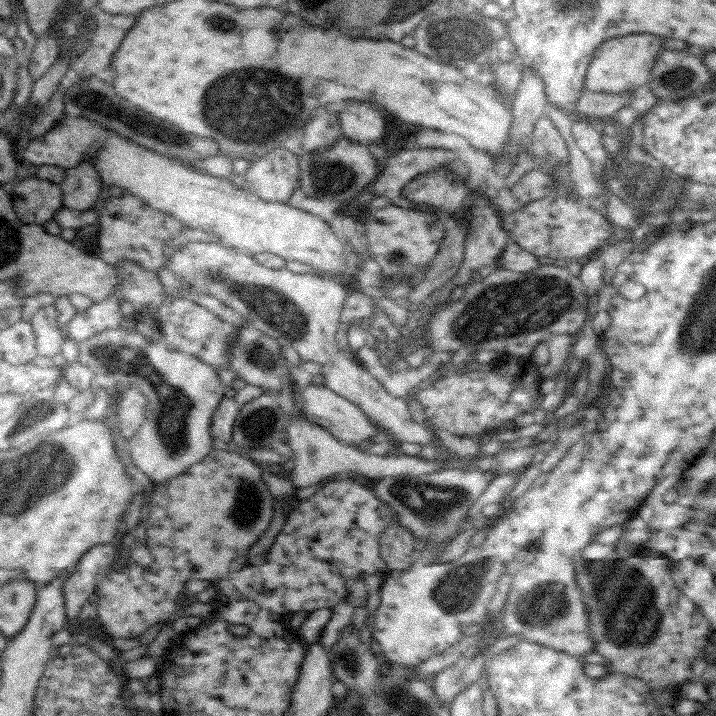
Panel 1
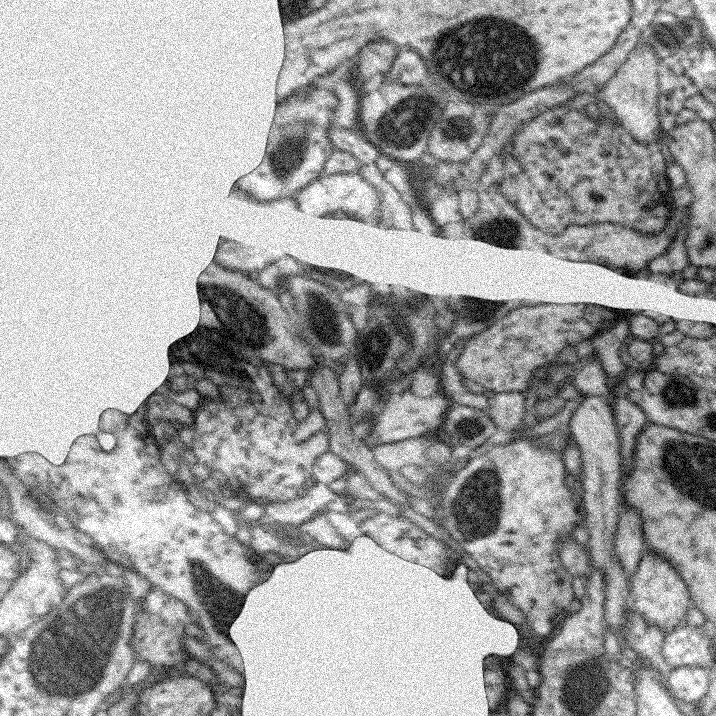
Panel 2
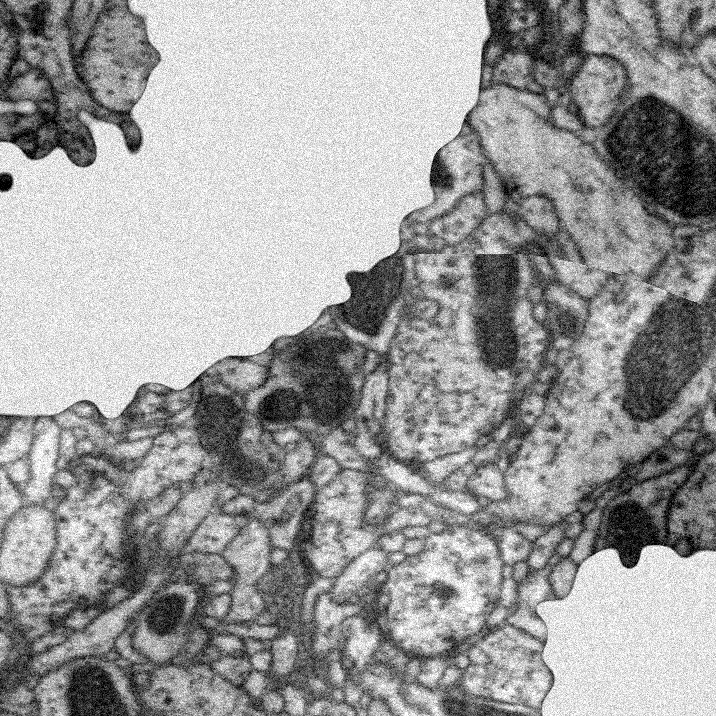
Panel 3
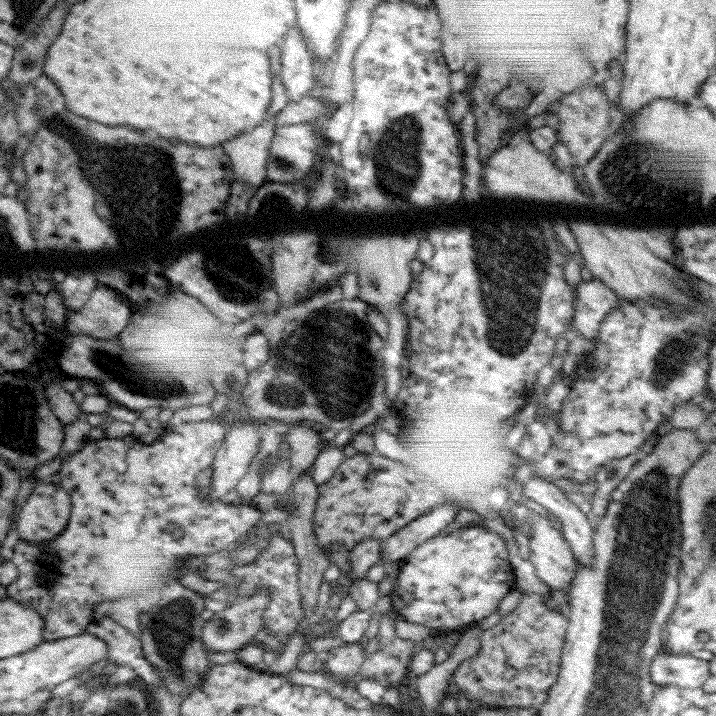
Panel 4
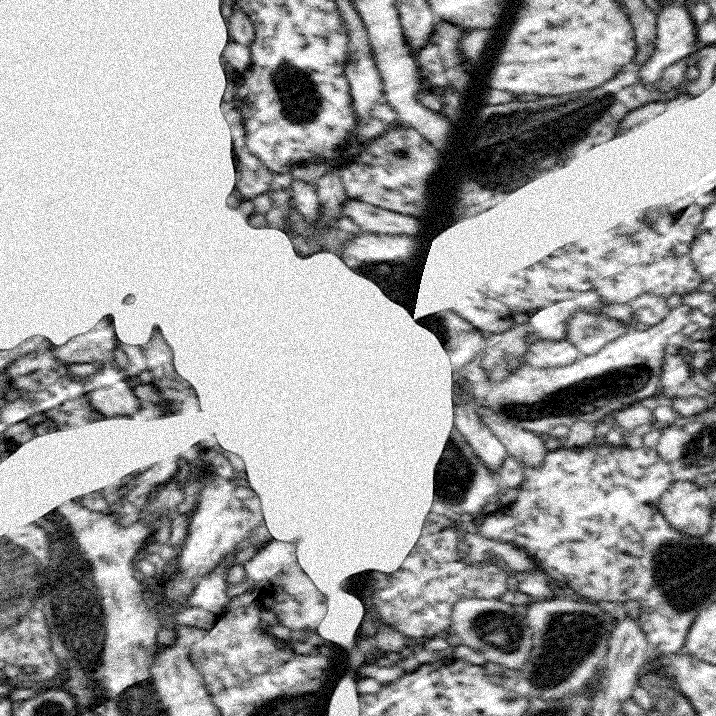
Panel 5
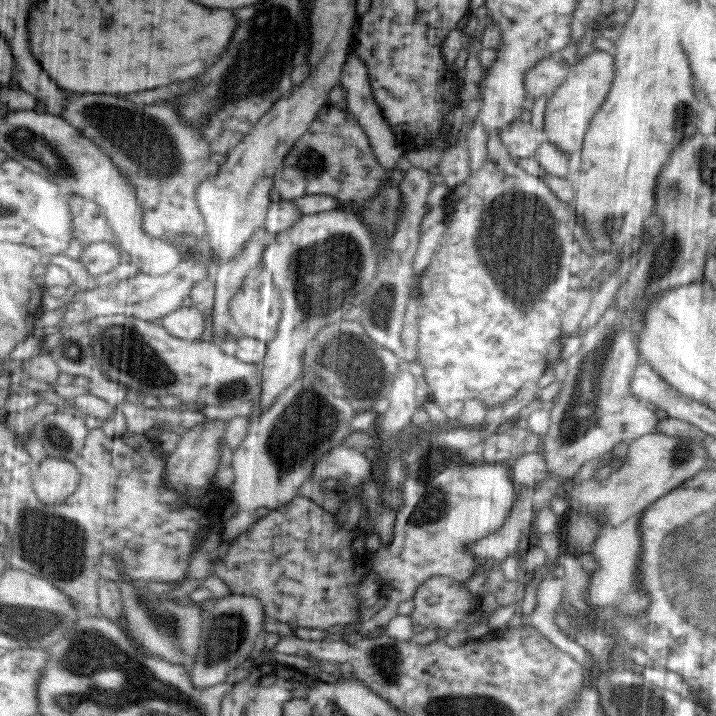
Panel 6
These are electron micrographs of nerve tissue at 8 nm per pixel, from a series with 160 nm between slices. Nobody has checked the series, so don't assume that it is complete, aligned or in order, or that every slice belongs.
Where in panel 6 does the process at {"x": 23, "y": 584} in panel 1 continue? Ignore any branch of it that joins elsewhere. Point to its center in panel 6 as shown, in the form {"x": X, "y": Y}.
{"x": 55, "y": 480}

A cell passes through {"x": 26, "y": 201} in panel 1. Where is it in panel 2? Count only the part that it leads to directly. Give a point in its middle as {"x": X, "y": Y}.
{"x": 709, "y": 242}

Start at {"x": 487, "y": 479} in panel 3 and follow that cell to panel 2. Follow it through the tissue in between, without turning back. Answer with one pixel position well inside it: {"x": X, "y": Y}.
{"x": 295, "y": 513}

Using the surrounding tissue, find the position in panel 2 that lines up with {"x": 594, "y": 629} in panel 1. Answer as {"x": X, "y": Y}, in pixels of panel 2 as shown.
{"x": 105, "y": 671}

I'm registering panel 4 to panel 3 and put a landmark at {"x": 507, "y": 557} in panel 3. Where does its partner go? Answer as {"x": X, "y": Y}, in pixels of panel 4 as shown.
{"x": 524, "y": 546}

